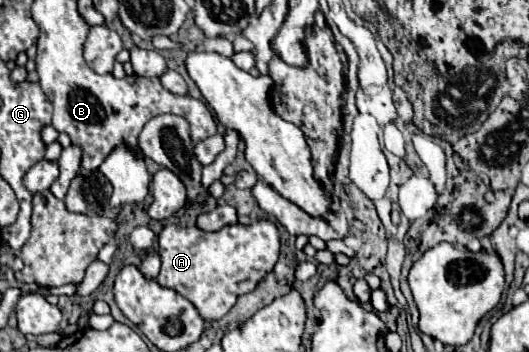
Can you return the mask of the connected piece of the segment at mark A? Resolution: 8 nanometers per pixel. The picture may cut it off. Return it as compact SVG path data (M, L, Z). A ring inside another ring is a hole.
M269 220L241 226L231 224L221 232L203 232L199 228L183 228L177 224L165 226L159 234L161 272L157 276L161 286L175 288L201 314L203 320L223 318L237 296L251 292L257 282L273 270L279 258L279 230Z

